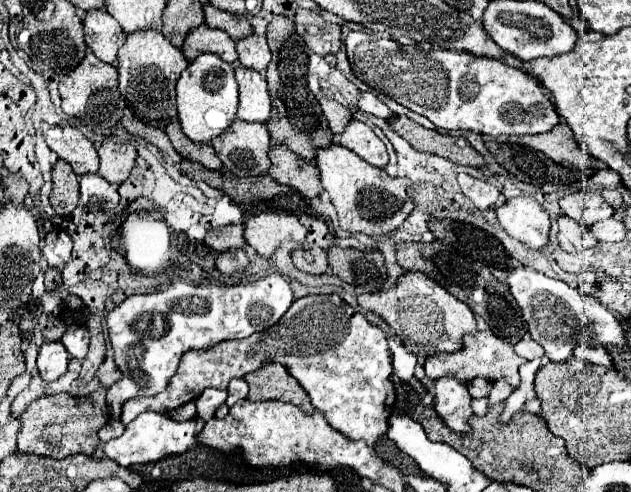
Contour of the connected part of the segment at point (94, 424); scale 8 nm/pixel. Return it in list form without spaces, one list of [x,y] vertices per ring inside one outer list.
[[[104,387],[96,389],[92,395],[86,397],[72,397],[68,393],[42,395],[40,399],[32,401],[20,415],[22,425],[18,429],[18,451],[46,455],[52,459],[64,459],[76,453],[92,455],[94,449],[100,445],[98,429],[102,429],[108,419],[110,411],[106,405]]]

